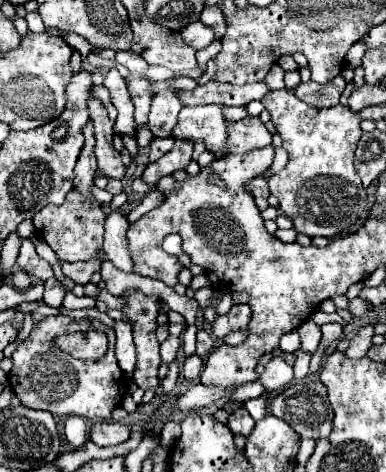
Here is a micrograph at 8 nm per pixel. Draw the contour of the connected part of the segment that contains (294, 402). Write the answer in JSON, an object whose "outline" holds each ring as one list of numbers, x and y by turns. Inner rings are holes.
{"outline":[[304,377,292,383,290,387,282,389,276,397,270,399,270,411,274,417,284,419,300,437,320,439,320,437,328,437,332,431,334,411,328,401,328,391,318,377]]}

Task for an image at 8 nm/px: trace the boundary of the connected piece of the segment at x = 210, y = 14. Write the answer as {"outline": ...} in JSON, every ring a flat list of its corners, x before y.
{"outline":[[218,5,206,7,206,9,202,11,202,15,200,15,200,21,206,23,208,27,212,27,218,39,226,33,226,19,224,19,224,13,218,9]]}

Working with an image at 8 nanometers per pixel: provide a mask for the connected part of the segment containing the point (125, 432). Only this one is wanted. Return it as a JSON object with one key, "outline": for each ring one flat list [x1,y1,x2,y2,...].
{"outline":[[96,423,90,429,90,441,94,441,100,447,120,445,128,441,128,437,130,437,130,429,122,423]]}

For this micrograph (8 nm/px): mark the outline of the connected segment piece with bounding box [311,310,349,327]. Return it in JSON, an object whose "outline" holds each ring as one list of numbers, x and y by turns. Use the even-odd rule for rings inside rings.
{"outline":[[317,310,312,314,312,320,318,325,322,326,326,323,338,323,343,327,347,326,349,323,344,321,337,312,334,313,324,313,321,310]]}

